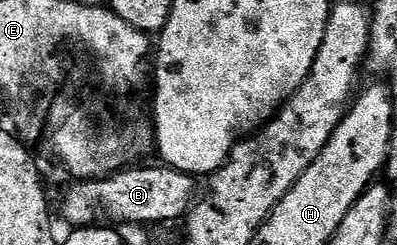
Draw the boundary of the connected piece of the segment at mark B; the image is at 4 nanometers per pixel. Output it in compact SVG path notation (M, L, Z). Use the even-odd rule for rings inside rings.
M156 164L146 169L126 167L119 173L110 173L108 177L99 177L95 181L73 183L61 201L61 213L66 223L69 227L93 227L109 216L118 217L129 225L161 225L164 221L177 221L181 216L182 220L198 200L198 178L192 173Z

